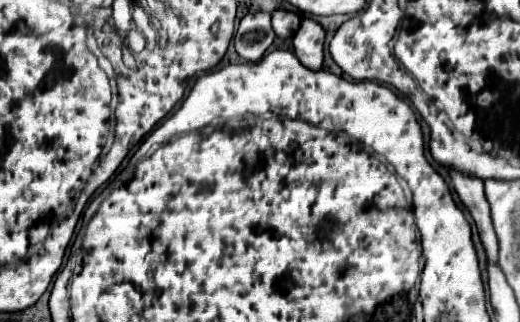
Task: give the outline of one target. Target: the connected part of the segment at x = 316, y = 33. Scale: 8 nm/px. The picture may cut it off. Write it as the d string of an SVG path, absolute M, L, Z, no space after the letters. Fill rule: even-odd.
M303 19L297 33L293 35L297 59L305 67L319 71L323 65L323 43L325 43L325 29L313 19Z

